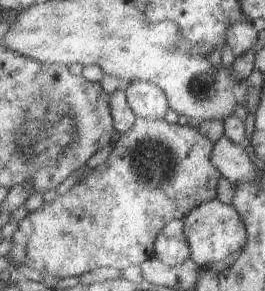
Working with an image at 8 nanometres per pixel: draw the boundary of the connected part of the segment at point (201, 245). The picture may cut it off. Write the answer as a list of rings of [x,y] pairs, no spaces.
[[[220,199],[205,202],[185,219],[185,233],[193,252],[193,260],[200,266],[226,261],[230,255],[240,253],[249,241],[247,223],[243,221],[233,204],[223,203]]]

